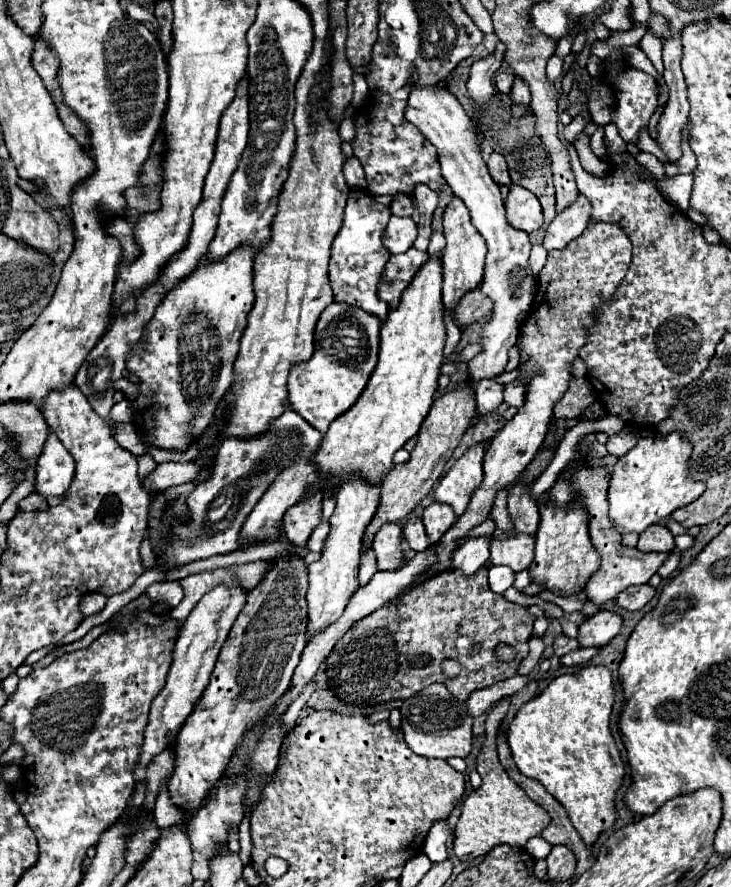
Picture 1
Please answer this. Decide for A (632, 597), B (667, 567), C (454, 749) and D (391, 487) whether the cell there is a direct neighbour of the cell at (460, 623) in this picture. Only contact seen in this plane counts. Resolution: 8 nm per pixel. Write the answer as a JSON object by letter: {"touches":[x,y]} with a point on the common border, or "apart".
{"A":"apart","B":"apart","C":{"touches":[440,683]},"D":"apart"}

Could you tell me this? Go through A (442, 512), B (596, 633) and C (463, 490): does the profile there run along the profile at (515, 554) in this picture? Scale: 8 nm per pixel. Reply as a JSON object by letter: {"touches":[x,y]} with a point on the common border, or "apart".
{"A":"apart","B":"apart","C":"apart"}

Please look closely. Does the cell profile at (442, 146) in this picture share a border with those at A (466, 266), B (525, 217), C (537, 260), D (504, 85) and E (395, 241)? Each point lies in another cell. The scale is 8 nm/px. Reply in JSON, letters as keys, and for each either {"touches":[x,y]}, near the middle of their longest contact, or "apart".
{"A":{"touches":[478,233]},"B":{"touches":[511,223]},"C":{"touches":[528,265]},"D":"apart","E":"apart"}

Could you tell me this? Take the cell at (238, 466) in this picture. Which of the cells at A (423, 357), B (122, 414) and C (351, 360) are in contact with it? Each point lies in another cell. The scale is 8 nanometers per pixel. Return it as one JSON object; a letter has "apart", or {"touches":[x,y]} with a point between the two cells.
{"A":{"touches":[319,446]},"B":"apart","C":{"touches":[307,421]}}

